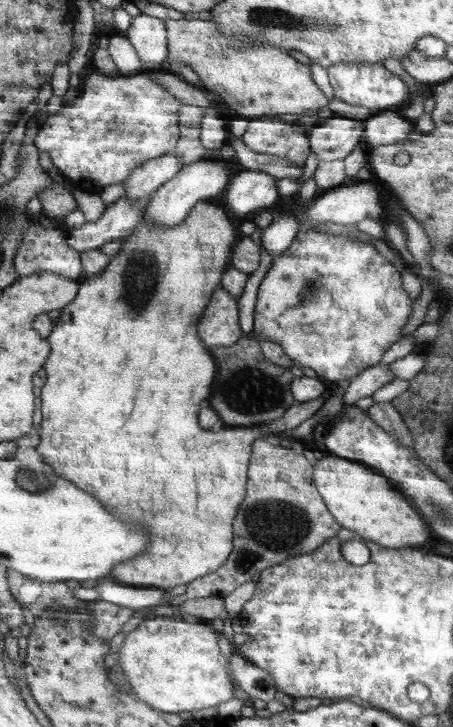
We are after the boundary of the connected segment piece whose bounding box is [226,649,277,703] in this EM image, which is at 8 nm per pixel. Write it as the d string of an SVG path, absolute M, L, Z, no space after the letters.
M235 649L226 661L226 668L235 676L239 688L250 696L250 701L258 699L268 702L276 697L277 684L274 677L263 668L252 664L246 657L242 657Z

